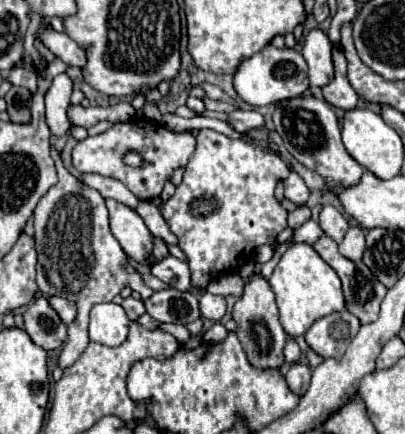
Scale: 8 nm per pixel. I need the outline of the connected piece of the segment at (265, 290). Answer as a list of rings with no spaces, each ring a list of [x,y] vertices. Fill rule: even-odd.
[[[251,275],[245,279],[245,291],[241,299],[233,307],[233,321],[237,323],[235,335],[239,337],[243,351],[247,353],[247,359],[257,369],[281,369],[285,365],[283,347],[287,333],[283,331],[279,323],[279,311],[275,305],[275,295],[269,287],[269,283],[261,275]]]

